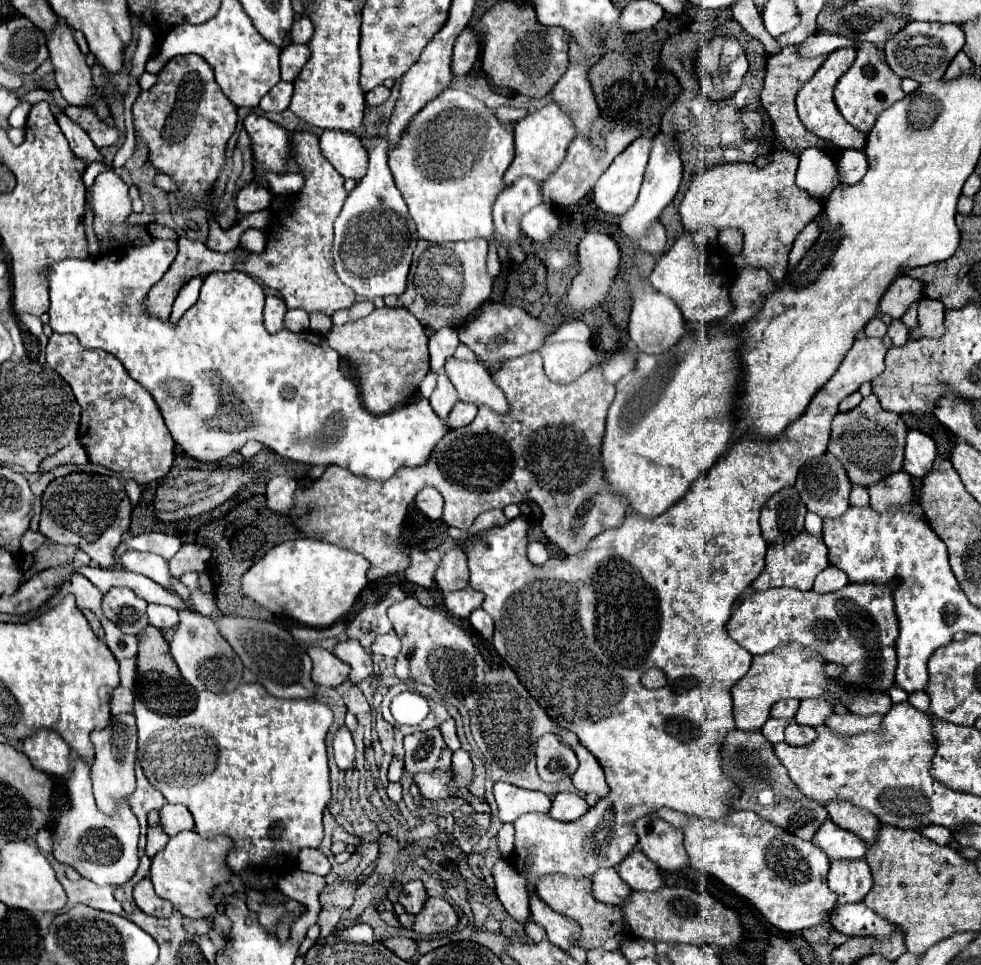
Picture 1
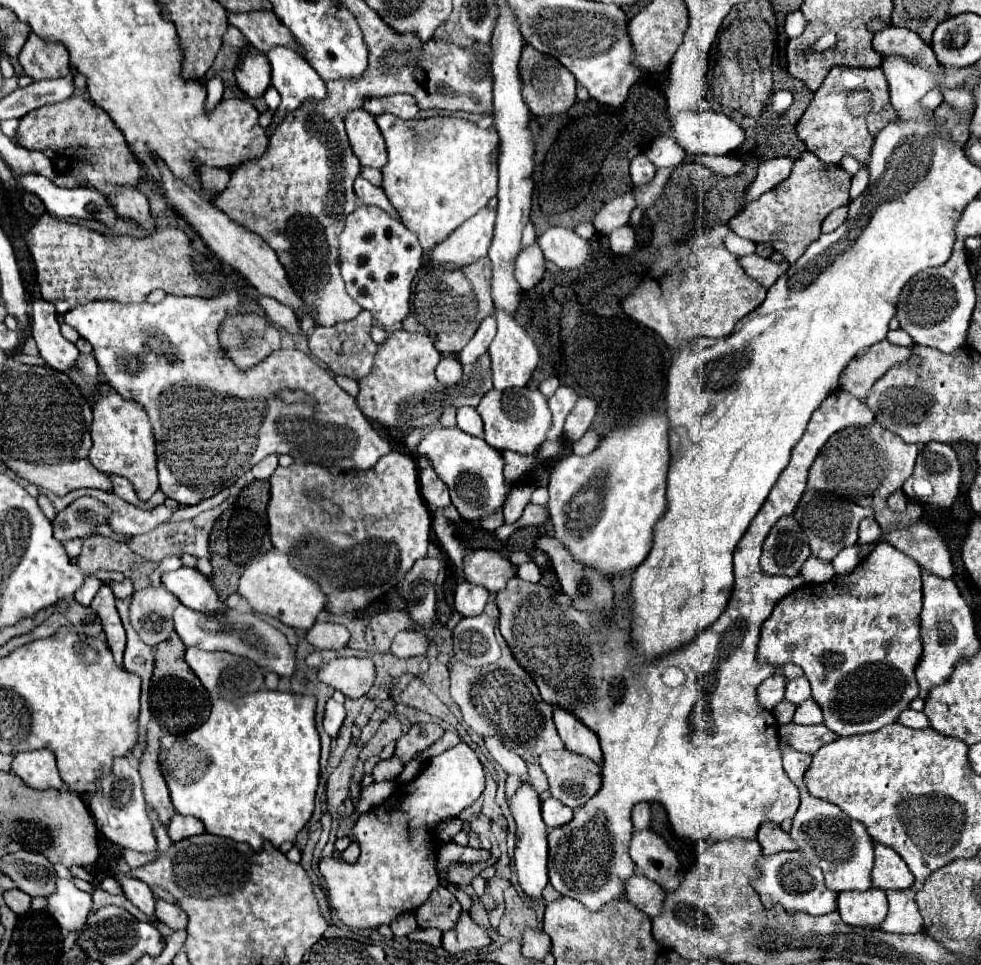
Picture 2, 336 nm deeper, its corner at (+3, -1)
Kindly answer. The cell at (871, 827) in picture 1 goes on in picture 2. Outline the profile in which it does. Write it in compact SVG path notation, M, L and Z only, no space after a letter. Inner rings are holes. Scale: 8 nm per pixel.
M873 842L873 850L875 850L875 862L871 870L871 880L875 888L903 890L913 884L915 880L913 874L909 872L909 868L901 860L901 856L897 856L895 850L891 850L889 846L881 846L877 842Z

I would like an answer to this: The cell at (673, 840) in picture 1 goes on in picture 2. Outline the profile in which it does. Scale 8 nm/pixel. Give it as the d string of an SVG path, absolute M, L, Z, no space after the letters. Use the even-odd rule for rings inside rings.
M641 802L633 808L633 828L635 832L641 832L641 830L647 830L651 824L651 810L649 810L649 804Z

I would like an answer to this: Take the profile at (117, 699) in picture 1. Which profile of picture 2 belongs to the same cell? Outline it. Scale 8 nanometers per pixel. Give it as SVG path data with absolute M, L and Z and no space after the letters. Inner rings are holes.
M151 720L147 724L147 748L145 748L143 758L139 762L139 774L143 778L143 792L145 792L147 806L153 808L159 822L167 826L167 822L175 814L175 808L171 804L167 784L165 784L165 780L161 776L161 770L159 770L159 764L157 764L159 736L161 734L163 734L163 730L159 728L159 724Z

